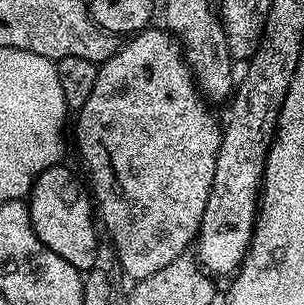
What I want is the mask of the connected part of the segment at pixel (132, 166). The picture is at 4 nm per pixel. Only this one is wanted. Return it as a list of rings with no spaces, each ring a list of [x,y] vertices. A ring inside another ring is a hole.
[[[151,25],[146,30],[129,36],[119,46],[117,53],[99,66],[96,85],[92,89],[88,101],[84,101],[82,108],[76,112],[78,151],[82,154],[87,169],[90,170],[91,184],[89,183],[89,186],[92,188],[92,199],[96,204],[101,226],[102,223],[106,226],[106,231],[110,234],[111,241],[114,242],[114,251],[118,254],[118,263],[122,266],[123,273],[131,275],[131,280],[134,281],[144,277],[152,277],[152,273],[160,273],[160,269],[164,269],[164,265],[172,265],[172,261],[176,261],[182,255],[187,254],[188,248],[186,246],[189,243],[191,246],[195,242],[198,226],[204,217],[204,205],[208,205],[208,193],[212,185],[212,177],[216,173],[216,157],[222,140],[223,124],[210,112],[211,104],[199,91],[190,67],[186,64],[186,56],[181,43],[169,31],[161,26],[158,27]]]

